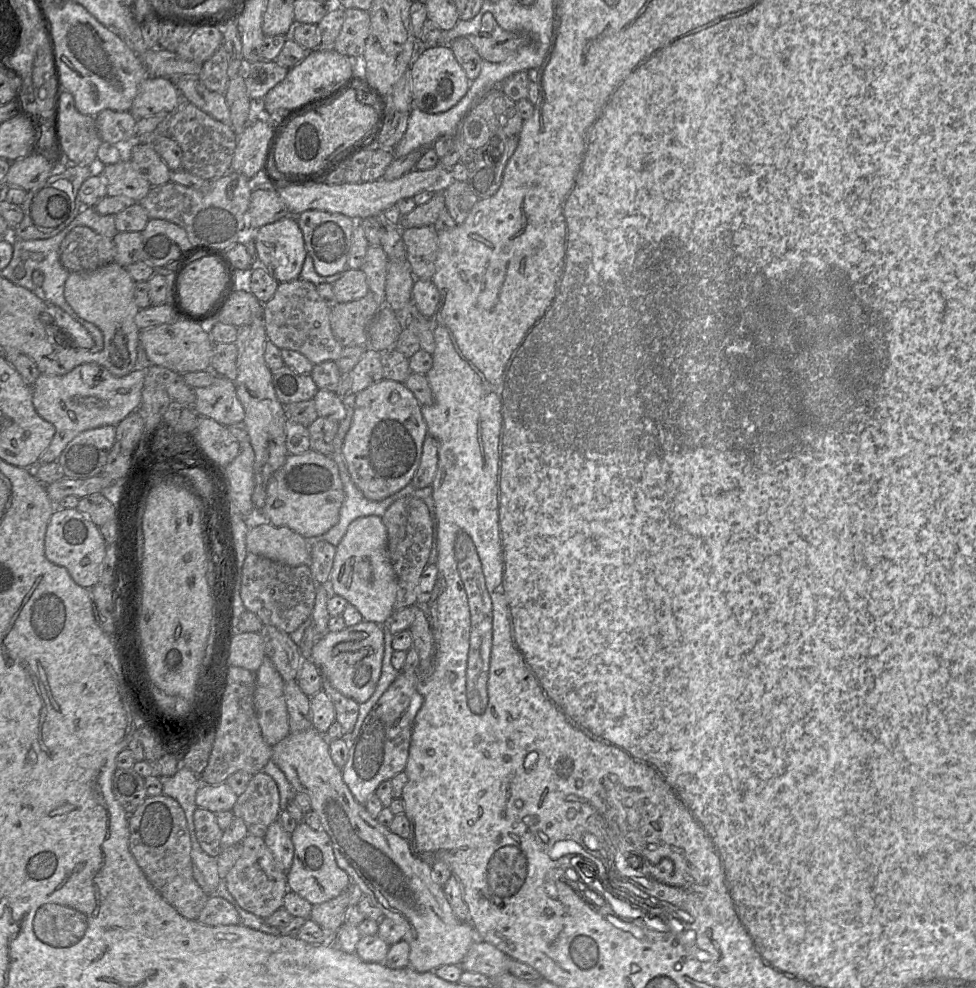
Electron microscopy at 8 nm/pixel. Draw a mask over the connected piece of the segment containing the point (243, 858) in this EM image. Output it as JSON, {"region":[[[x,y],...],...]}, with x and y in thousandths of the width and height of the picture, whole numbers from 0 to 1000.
{"region":[[[255,844],[247,851],[247,864],[228,893],[248,920],[267,930],[273,930],[284,921],[291,919],[291,909],[296,902],[294,884],[285,877],[270,848]]]}

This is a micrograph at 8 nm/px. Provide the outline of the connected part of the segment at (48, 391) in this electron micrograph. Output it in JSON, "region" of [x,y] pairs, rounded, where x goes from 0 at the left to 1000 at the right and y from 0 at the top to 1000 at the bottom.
{"region":[[[98,367],[78,370],[66,380],[42,378],[33,391],[33,407],[37,417],[54,429],[56,439],[49,453],[43,459],[39,470],[59,466],[68,450],[81,438],[105,431],[119,431],[144,409],[150,373],[138,372],[131,380],[120,382]]]}

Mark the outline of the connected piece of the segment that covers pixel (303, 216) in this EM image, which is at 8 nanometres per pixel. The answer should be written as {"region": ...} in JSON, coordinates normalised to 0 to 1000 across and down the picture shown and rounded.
{"region":[[[315,213],[303,220],[310,236],[315,257],[321,262],[324,275],[329,279],[351,276],[357,271],[357,258],[361,246],[361,235],[365,224],[349,217],[328,213]]]}

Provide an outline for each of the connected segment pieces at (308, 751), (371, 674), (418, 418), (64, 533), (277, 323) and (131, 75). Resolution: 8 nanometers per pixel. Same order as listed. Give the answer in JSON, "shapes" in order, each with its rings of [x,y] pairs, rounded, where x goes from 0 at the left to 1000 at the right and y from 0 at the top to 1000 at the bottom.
{"shapes":[[[[317,738],[314,740],[309,740],[307,742],[297,742],[294,746],[284,752],[282,755],[279,756],[279,767],[278,769],[290,780],[293,787],[299,795],[301,801],[303,803],[313,803],[319,812],[319,817],[322,822],[325,823],[329,830],[330,839],[336,844],[340,851],[342,866],[345,872],[345,876],[352,881],[356,886],[358,887],[360,894],[365,895],[370,900],[372,907],[376,907],[379,909],[381,914],[390,921],[392,928],[401,930],[405,933],[409,938],[411,938],[414,942],[413,950],[419,955],[420,957],[420,965],[419,965],[419,979],[424,981],[427,984],[444,984],[449,979],[455,977],[471,977],[474,973],[475,969],[477,968],[478,964],[481,963],[484,955],[489,951],[486,939],[483,934],[474,934],[469,932],[460,916],[457,907],[454,902],[454,898],[452,898],[449,894],[447,894],[443,887],[443,877],[439,876],[438,873],[428,869],[422,862],[422,858],[420,852],[415,850],[408,845],[402,843],[398,838],[392,836],[387,832],[385,828],[382,828],[373,815],[367,813],[360,801],[358,800],[357,796],[353,794],[351,789],[350,779],[347,778],[341,771],[338,765],[337,759],[337,750],[333,746],[326,742],[323,738]]],[[[371,629],[346,640],[336,639],[321,655],[319,668],[350,703],[372,713],[382,703],[390,684],[393,638],[388,632]]],[[[390,384],[363,402],[359,433],[353,441],[350,461],[361,487],[380,507],[391,507],[419,491],[430,471],[432,452],[439,441],[431,409],[414,388]]],[[[58,514],[54,518],[46,540],[46,563],[69,576],[78,591],[94,595],[101,590],[102,572],[109,561],[109,549],[102,535],[79,514]]],[[[307,281],[287,286],[278,304],[269,309],[274,343],[287,354],[296,353],[310,358],[321,369],[344,365],[351,350],[341,339],[338,328],[339,312],[327,300],[325,289]]],[[[78,2],[46,3],[46,10],[53,27],[64,90],[74,95],[79,111],[94,118],[108,110],[132,112],[142,86],[153,77],[142,56]]]]}

